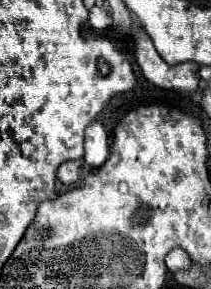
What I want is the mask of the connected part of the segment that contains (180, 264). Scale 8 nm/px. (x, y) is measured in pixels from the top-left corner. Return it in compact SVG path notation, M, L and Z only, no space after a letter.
M175 246L175 248L167 254L167 268L169 268L171 272L189 268L189 264L191 264L191 260L189 260L187 252L185 252L183 248L179 248L179 246Z

